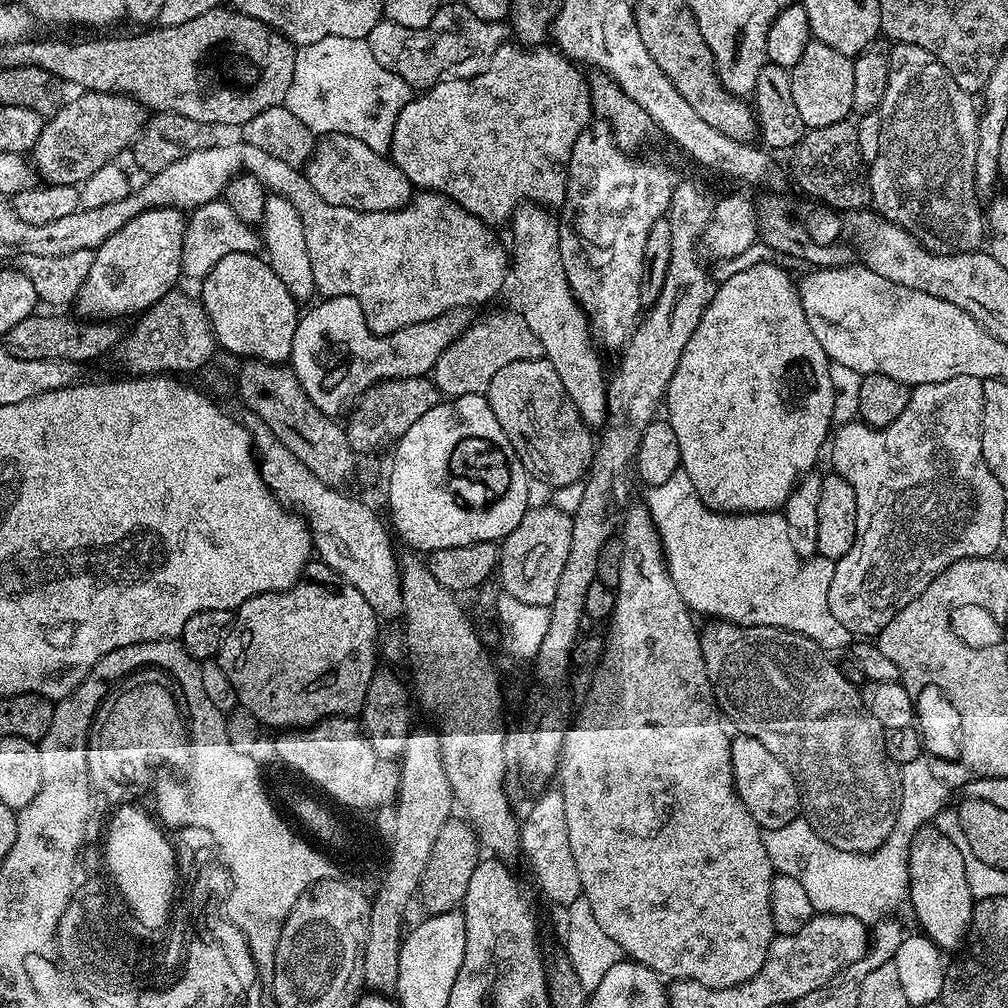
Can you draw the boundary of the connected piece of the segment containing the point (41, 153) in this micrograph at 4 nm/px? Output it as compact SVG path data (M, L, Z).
M81 91L77 100L69 99L54 115L47 117L42 134L38 134L38 142L30 153L31 163L45 185L84 183L94 170L102 170L102 166L113 163L119 152L127 153L146 123L144 105L118 92L85 92Z

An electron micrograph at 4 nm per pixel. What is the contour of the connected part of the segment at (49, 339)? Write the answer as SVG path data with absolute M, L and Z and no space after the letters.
M34 314L30 318L22 318L14 330L6 330L2 337L2 347L14 358L26 358L27 360L65 360L74 362L77 366L84 366L87 360L96 360L113 351L122 339L122 328L116 322L81 322L79 319L67 320L64 314L48 314L52 316L40 316Z

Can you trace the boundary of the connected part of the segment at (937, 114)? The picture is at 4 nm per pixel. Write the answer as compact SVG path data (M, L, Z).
M893 43L891 47L888 52L890 82L886 82L886 94L878 109L880 125L882 126L882 143L878 145L878 158L874 158L868 173L868 185L872 191L871 207L890 222L901 224L915 240L919 240L923 248L928 248L931 252L937 252L943 256L952 256L955 252L977 251L983 245L980 243L983 240L985 243L986 240L986 212L974 190L974 161L978 155L978 126L980 125L977 101L975 104L972 101L975 100L973 93L962 90L962 86L958 86L958 82L954 82L954 78L950 78L950 74L942 66L942 62L938 62L938 58L934 58L934 54L922 50L922 46Z

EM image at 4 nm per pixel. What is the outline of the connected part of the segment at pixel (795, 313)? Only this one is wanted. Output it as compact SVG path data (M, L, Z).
M779 263L758 264L750 269L734 274L729 280L721 283L712 293L712 301L706 306L702 318L698 322L698 330L690 334L690 342L686 342L686 350L682 350L682 358L678 358L678 370L674 370L674 378L670 378L666 408L668 425L678 437L680 466L690 478L694 490L704 500L707 508L715 512L774 512L783 509L784 503L796 489L801 476L807 476L817 467L816 459L820 451L825 451L833 431L832 415L836 412L836 384L832 381L833 365L828 359L826 350L822 350L822 342L814 338L814 330L810 330L810 322L806 322L806 314L800 305L800 290L795 279L788 277Z

